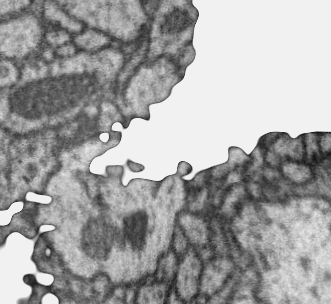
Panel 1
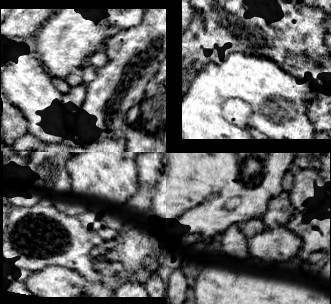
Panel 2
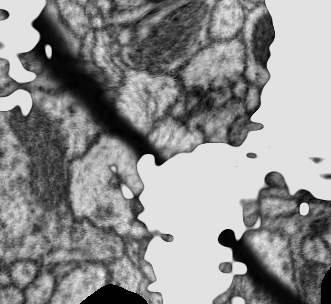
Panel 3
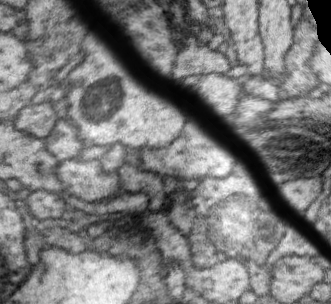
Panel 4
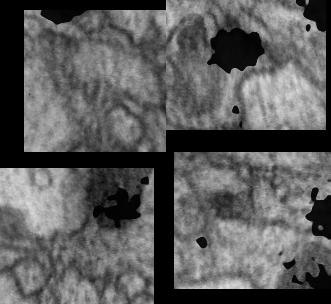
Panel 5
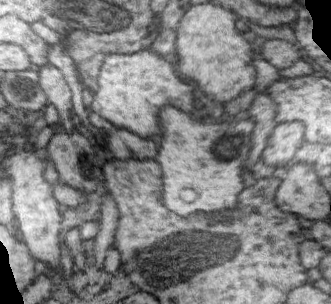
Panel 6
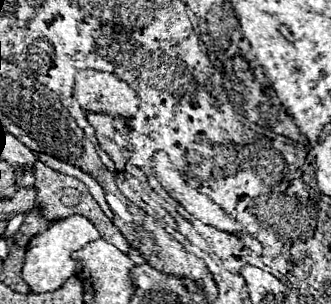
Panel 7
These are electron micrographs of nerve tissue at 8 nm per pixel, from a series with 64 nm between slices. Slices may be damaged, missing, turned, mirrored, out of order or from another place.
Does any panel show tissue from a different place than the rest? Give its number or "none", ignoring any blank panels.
7

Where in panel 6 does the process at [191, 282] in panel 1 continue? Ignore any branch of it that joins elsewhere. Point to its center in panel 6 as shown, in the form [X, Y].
[208, 41]

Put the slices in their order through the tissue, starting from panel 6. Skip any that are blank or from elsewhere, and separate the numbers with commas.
6, 5, 4, 3, 2, 1

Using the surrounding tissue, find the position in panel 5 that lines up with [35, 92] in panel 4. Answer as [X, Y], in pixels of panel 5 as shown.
[51, 276]

